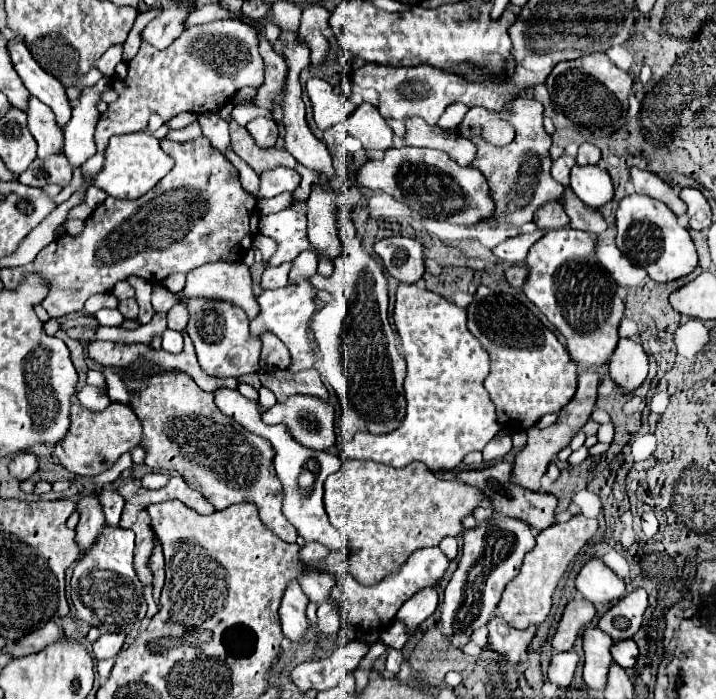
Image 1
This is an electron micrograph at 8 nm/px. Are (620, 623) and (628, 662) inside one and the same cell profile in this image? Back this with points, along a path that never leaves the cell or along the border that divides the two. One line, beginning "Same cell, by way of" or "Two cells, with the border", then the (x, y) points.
Two cells, with the border (614, 642), (626, 641), (627, 639), (633, 638)

